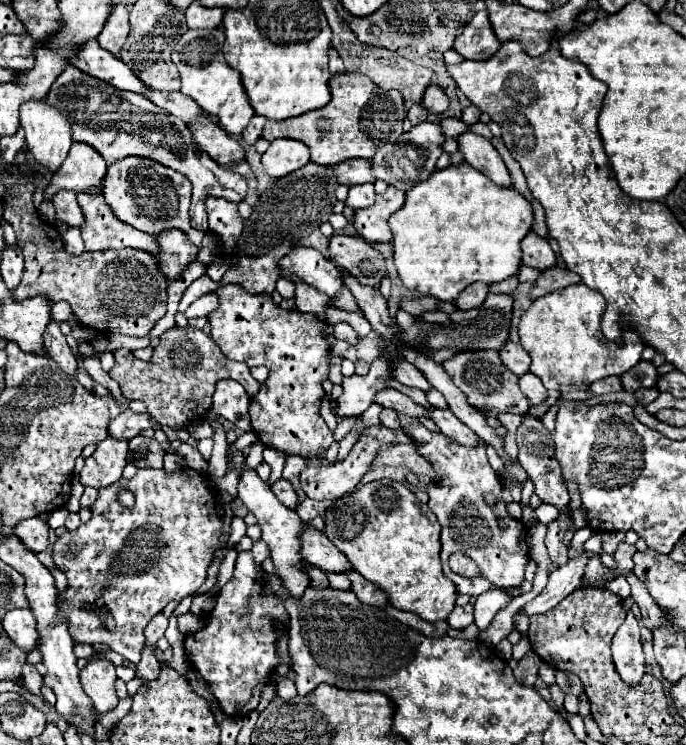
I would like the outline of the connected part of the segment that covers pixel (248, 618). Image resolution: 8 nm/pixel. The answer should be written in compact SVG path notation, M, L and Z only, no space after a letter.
M241 550L237 556L237 562L235 562L233 578L225 586L221 586L217 600L215 600L215 608L207 616L203 616L205 626L201 630L197 630L195 634L185 636L185 656L187 656L189 664L209 684L209 688L211 688L213 696L219 700L223 712L231 718L243 718L249 712L253 712L259 704L261 690L271 682L273 670L285 662L287 662L287 666L293 664L291 658L283 660L277 652L279 638L289 632L289 614L283 606L283 600L277 594L269 594L267 590L269 590L267 574L263 572L263 568L255 566L251 550Z

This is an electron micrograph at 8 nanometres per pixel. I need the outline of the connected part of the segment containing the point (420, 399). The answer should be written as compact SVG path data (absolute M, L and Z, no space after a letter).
M393 380L393 382L389 382L389 386L391 386L391 388L395 388L395 390L399 390L399 392L403 392L403 394L407 394L409 398L413 398L413 402L417 402L417 404L423 404L425 408L431 408L431 404L427 402L427 396L425 396L425 392L421 392L421 390L415 390L415 388L409 388L409 386L403 386L403 384L397 384L395 380Z

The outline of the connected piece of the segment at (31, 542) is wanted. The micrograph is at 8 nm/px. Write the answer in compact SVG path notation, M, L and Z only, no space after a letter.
M39 518L22 520L15 528L15 536L19 536L21 542L27 544L27 548L33 552L47 550L47 546L49 546L47 534L49 534L49 526Z

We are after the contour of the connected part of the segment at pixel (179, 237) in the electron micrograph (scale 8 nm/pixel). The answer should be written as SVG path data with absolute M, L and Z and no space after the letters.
M177 228L155 234L155 240L159 252L153 254L153 258L157 260L159 272L163 274L167 284L181 280L185 268L197 260L199 248L193 242L189 242L189 236L183 230Z

